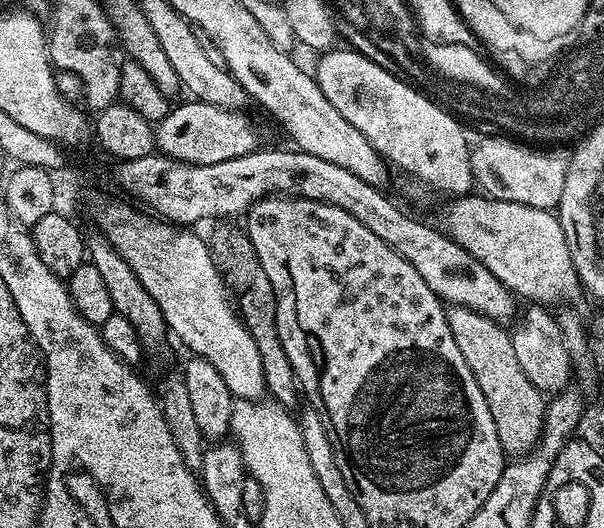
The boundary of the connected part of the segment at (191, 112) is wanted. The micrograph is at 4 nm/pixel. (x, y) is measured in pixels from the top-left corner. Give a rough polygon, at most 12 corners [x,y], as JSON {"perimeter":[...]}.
{"perimeter":[[187,99],[155,126],[158,152],[190,165],[260,148],[243,111]]}

